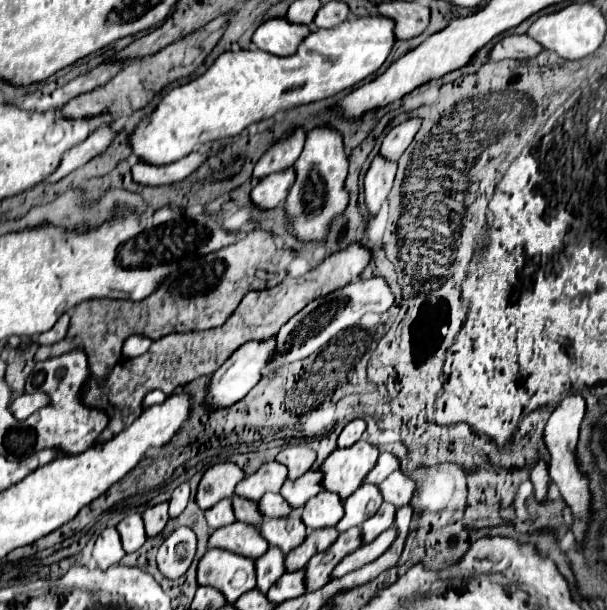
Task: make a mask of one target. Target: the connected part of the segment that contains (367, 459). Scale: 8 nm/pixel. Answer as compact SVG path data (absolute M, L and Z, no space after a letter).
M367 440L355 442L351 448L337 448L323 462L323 488L339 494L345 502L365 480L365 476L375 468L379 450Z

